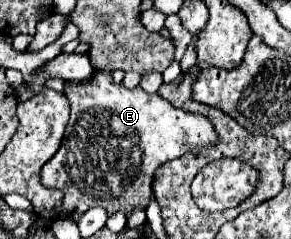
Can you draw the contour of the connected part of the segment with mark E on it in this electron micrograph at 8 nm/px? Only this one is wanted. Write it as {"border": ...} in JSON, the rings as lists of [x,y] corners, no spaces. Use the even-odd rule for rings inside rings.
{"border":[[[93,71],[89,79],[65,83],[65,97],[71,105],[71,119],[67,123],[59,151],[41,169],[41,183],[49,189],[63,191],[63,207],[67,207],[67,217],[71,219],[79,219],[91,207],[105,207],[109,215],[117,211],[129,215],[133,207],[145,209],[151,197],[149,177],[153,177],[157,167],[177,159],[187,151],[217,143],[217,133],[213,131],[209,119],[185,113],[173,107],[169,101],[161,99],[157,93],[145,93],[141,87],[127,89],[123,83],[115,83],[107,71]]]}

